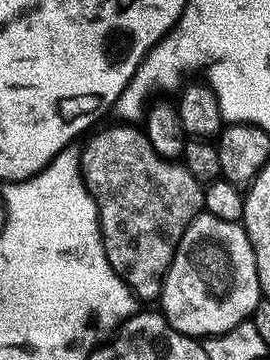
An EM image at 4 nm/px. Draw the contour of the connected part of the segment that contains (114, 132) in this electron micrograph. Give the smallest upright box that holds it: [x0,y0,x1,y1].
[80,121,204,301]

